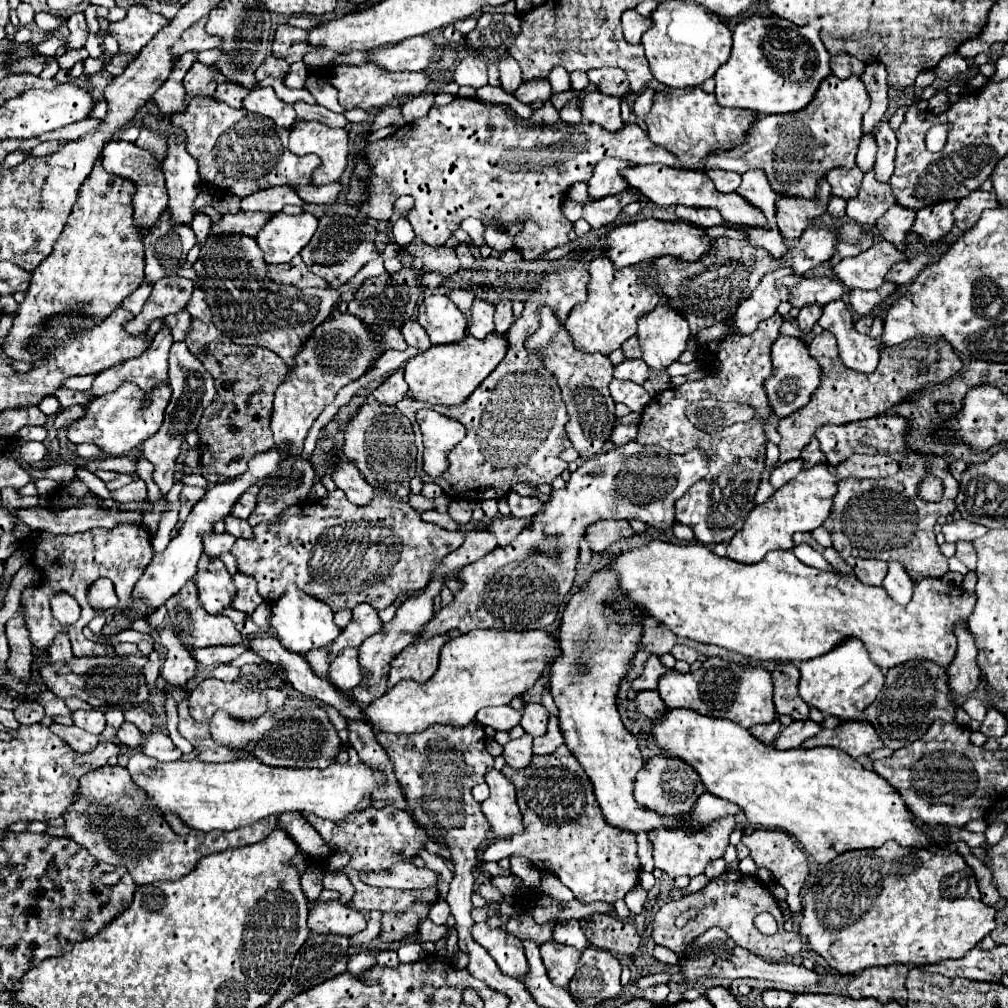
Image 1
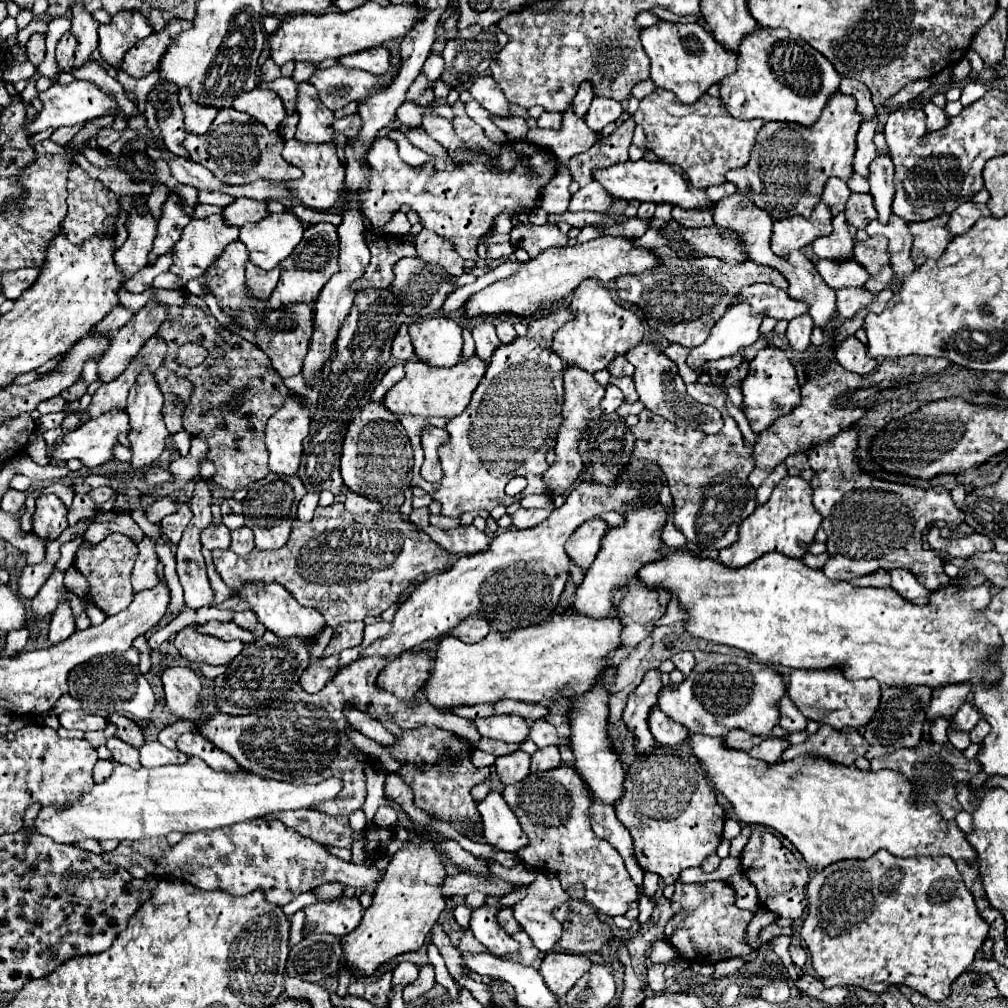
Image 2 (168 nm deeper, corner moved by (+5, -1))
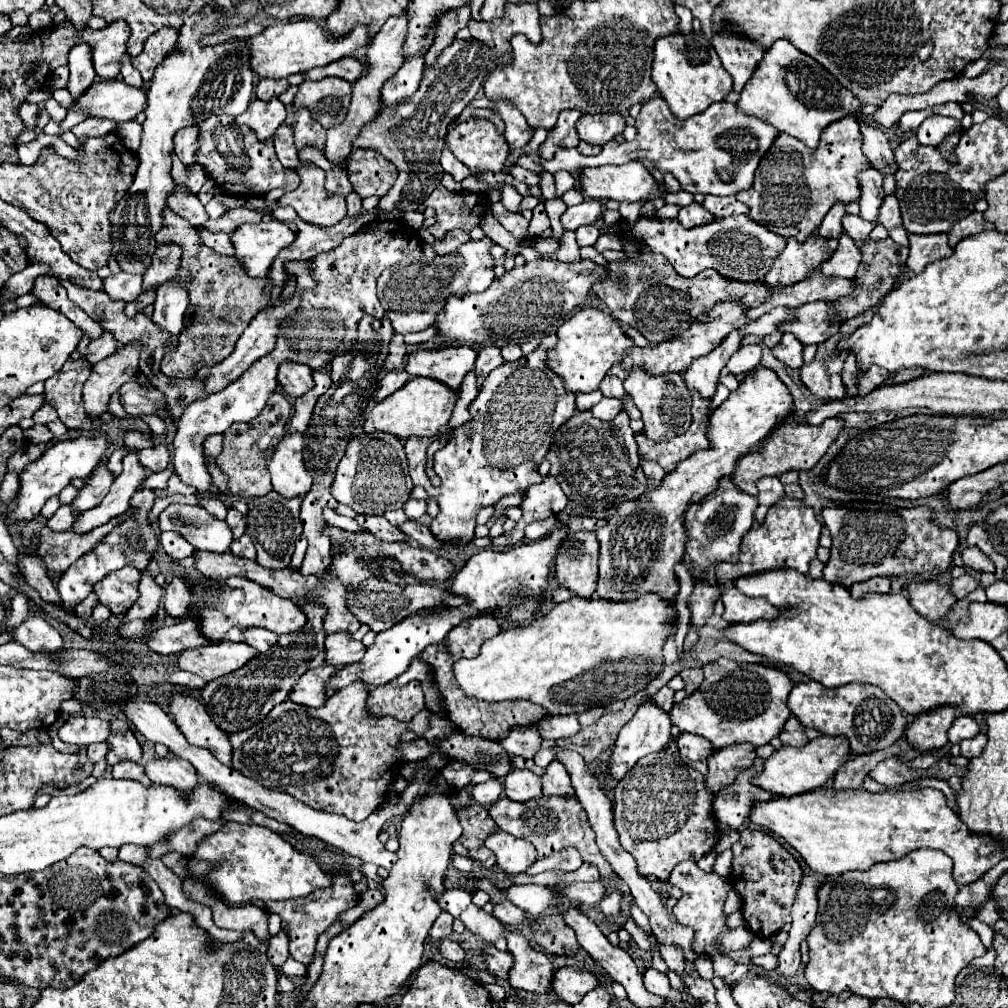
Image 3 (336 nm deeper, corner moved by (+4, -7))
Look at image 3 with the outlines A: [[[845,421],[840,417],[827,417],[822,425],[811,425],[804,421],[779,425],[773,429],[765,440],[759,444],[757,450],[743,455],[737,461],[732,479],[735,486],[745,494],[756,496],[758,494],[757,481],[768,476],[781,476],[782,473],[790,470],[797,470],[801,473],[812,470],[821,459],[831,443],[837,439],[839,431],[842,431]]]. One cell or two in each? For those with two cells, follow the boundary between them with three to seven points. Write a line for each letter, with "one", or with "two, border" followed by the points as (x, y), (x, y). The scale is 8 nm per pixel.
A: one

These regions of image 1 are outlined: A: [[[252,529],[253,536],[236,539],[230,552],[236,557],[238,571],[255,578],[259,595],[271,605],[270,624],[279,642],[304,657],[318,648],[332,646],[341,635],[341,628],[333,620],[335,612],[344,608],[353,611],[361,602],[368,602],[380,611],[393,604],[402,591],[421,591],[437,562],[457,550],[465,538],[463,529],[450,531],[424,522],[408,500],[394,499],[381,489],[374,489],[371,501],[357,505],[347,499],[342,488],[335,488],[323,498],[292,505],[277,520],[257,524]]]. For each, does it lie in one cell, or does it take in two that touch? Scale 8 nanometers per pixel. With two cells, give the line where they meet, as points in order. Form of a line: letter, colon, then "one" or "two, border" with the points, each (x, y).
A: two, border (272, 605), (293, 584), (309, 595), (326, 603), (334, 613)

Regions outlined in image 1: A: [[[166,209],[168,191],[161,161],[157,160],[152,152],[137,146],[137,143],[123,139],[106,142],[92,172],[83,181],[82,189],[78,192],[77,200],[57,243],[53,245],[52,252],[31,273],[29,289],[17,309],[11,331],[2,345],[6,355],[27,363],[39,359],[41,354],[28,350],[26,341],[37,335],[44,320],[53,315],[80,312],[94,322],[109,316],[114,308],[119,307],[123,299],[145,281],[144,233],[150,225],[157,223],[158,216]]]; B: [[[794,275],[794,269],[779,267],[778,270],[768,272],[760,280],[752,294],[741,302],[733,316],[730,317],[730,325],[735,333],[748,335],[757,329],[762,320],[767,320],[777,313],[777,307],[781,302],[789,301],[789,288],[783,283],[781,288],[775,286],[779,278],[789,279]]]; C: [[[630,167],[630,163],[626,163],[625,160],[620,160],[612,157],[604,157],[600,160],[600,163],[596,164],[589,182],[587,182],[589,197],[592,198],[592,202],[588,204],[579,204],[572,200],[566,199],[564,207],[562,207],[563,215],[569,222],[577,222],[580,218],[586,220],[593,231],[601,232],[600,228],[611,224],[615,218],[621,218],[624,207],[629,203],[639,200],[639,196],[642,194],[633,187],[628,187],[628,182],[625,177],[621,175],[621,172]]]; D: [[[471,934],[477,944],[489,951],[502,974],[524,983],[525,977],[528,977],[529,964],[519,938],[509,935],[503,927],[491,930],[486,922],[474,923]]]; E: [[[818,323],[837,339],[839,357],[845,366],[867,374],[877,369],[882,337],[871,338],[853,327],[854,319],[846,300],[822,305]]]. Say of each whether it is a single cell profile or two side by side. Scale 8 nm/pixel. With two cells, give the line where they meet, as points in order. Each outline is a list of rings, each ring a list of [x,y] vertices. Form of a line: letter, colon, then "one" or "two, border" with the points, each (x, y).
A: two, border (101, 156), (106, 171), (124, 176), (136, 186), (131, 203), (133, 216), (144, 232)
B: one
C: two, border (627, 188), (618, 194), (610, 194), (592, 201)
D: one
E: one

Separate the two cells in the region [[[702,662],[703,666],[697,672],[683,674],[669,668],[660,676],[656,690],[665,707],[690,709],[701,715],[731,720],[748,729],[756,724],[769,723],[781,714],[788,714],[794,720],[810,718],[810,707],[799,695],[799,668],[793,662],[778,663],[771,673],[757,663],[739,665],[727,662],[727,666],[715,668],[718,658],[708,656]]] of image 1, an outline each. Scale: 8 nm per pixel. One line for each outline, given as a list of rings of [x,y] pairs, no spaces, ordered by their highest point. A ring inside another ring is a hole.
[[[705,656],[703,666],[697,672],[677,672],[675,668],[666,670],[660,676],[656,688],[665,707],[690,709],[698,714],[731,720],[743,728],[756,724],[766,724],[778,717],[774,707],[774,684],[771,673],[757,663],[739,665],[725,663],[723,668],[715,668],[716,657]]]
[[[793,662],[778,664],[779,666],[771,672],[776,713],[788,714],[794,720],[810,718],[810,707],[799,695],[799,668]]]

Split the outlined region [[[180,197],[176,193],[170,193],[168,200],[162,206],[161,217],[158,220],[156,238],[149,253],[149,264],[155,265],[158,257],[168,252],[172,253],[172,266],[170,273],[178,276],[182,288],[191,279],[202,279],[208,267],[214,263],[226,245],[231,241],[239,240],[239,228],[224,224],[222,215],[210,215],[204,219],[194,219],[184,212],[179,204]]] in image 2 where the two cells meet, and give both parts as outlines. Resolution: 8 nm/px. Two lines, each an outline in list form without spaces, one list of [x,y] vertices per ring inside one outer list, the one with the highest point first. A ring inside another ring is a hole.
[[[170,193],[168,200],[162,206],[161,217],[158,220],[156,238],[149,253],[149,264],[155,265],[158,257],[174,250],[174,245],[180,241],[181,234],[191,217],[184,212],[179,204],[180,197]]]
[[[214,214],[204,219],[191,218],[191,221],[183,229],[180,241],[176,242],[174,250],[171,251],[172,266],[169,269],[170,273],[177,275],[180,279],[180,285],[185,288],[191,279],[202,279],[208,267],[220,257],[226,245],[237,240],[239,240],[239,228],[224,224],[222,215]]]

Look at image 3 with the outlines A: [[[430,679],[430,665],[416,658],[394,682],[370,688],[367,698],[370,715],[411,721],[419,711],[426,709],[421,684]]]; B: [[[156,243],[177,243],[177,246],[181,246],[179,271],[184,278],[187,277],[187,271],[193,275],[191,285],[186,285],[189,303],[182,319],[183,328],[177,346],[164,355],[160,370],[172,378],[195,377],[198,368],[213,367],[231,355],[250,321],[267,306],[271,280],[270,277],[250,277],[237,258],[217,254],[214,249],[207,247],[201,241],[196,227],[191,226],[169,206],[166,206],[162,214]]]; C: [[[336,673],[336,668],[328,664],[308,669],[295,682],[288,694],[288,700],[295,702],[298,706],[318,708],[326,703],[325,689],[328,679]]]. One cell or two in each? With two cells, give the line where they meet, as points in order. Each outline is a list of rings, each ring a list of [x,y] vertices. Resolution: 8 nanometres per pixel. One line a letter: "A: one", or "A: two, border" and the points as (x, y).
A: two, border (394, 682), (398, 685), (405, 684), (412, 679), (421, 682)
B: one
C: one

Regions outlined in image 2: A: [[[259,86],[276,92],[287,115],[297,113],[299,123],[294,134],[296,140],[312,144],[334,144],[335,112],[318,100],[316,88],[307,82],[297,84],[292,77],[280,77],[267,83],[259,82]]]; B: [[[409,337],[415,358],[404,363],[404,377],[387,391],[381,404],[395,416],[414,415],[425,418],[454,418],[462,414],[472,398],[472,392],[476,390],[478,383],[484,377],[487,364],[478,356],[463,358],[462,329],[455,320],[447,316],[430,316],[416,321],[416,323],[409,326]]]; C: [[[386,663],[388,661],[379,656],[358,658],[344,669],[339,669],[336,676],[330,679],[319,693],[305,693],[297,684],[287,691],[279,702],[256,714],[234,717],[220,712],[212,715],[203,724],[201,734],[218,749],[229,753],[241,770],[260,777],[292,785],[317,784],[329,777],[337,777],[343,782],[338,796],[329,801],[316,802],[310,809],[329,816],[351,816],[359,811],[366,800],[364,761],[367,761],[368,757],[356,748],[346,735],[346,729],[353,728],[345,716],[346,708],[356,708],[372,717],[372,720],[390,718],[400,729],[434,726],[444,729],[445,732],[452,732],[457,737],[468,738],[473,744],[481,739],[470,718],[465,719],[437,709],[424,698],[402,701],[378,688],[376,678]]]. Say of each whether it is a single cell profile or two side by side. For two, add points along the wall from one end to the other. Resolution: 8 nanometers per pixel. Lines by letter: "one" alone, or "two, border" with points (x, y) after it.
A: two, border (298, 84), (297, 98), (297, 112)
B: two, border (415, 358), (439, 367), (457, 364), (463, 358)
C: one

